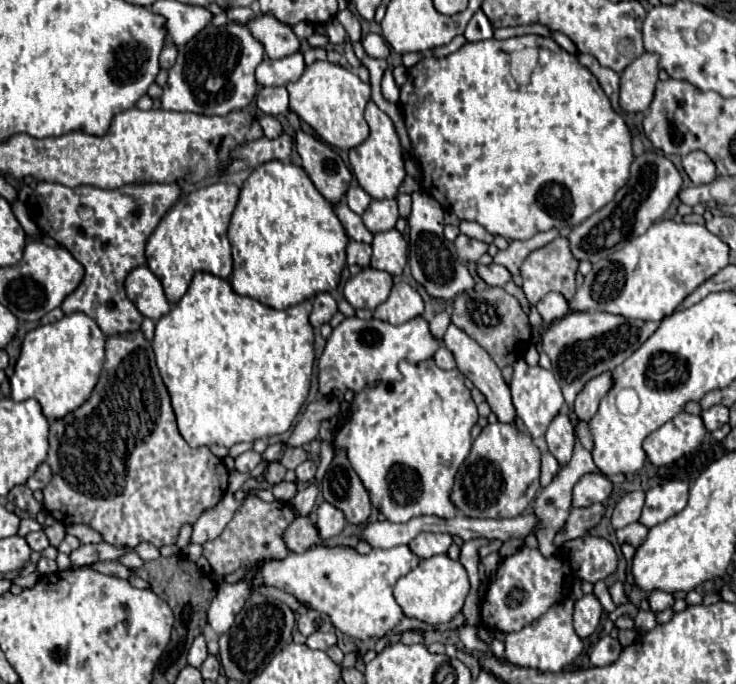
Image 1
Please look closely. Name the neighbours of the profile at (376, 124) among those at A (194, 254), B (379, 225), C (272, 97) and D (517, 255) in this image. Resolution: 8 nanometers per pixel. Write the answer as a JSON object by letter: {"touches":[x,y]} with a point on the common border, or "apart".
{"A":"apart","B":{"touches":[383,198]},"C":"apart","D":"apart"}

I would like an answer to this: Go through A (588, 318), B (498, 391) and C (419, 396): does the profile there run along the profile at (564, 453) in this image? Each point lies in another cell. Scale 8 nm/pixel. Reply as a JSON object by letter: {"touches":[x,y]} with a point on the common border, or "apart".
{"A":{"touches":[569,418]},"B":"apart","C":"apart"}

